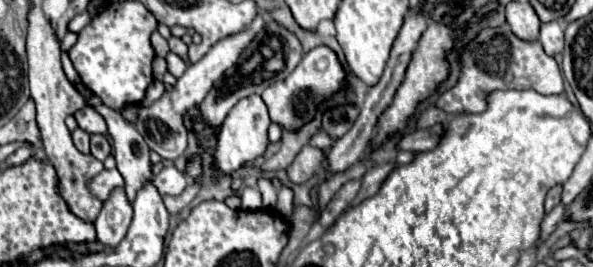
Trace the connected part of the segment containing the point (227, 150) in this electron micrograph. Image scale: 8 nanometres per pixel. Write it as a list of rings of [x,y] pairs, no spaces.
[[[258,94],[242,98],[230,110],[230,114],[226,116],[226,120],[222,124],[222,132],[218,136],[218,148],[214,152],[216,166],[222,172],[230,174],[230,172],[236,172],[238,168],[242,168],[246,162],[262,156],[268,146],[268,126],[270,126],[270,118],[268,118],[268,110],[266,110],[264,100]]]

